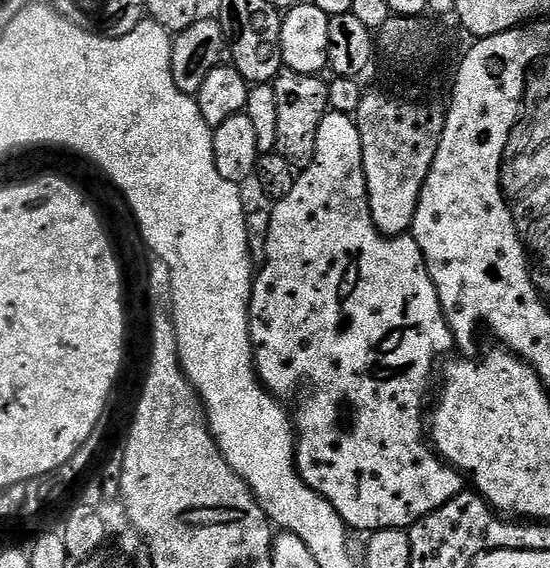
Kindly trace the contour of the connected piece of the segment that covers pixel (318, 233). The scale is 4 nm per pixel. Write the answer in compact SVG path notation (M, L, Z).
M327 112L321 119L321 127L317 127L317 151L313 163L307 169L302 170L296 176L293 183L293 191L289 191L289 195L278 198L274 202L275 207L270 210L271 222L269 223L268 243L267 243L267 257L261 264L257 276L254 278L251 287L251 312L249 314L251 319L251 349L255 352L255 371L259 375L259 380L267 386L268 393L275 394L276 398L284 399L283 397L291 397L299 388L302 387L303 381L307 384L307 398L299 405L299 410L293 413L293 425L297 430L297 444L295 447L295 463L299 470L300 477L303 482L307 484L313 491L317 491L321 496L331 504L337 511L337 515L341 515L341 519L347 524L348 530L355 531L355 529L367 529L366 531L374 531L377 529L407 529L420 521L425 515L429 515L433 511L437 511L445 503L449 503L456 495L464 492L465 477L459 470L451 468L434 448L429 444L429 433L425 428L425 409L423 413L423 392L431 385L431 368L435 365L435 360L438 357L446 355L450 349L456 348L455 336L451 333L450 327L447 325L447 317L443 314L443 308L439 302L439 296L435 290L433 279L427 270L427 264L423 258L421 247L417 247L415 238L410 235L402 237L385 237L377 231L377 227L373 223L373 215L369 207L369 195L367 194L367 180L365 179L365 167L363 166L363 148L361 147L361 135L355 126L355 118L349 113L332 113Z

